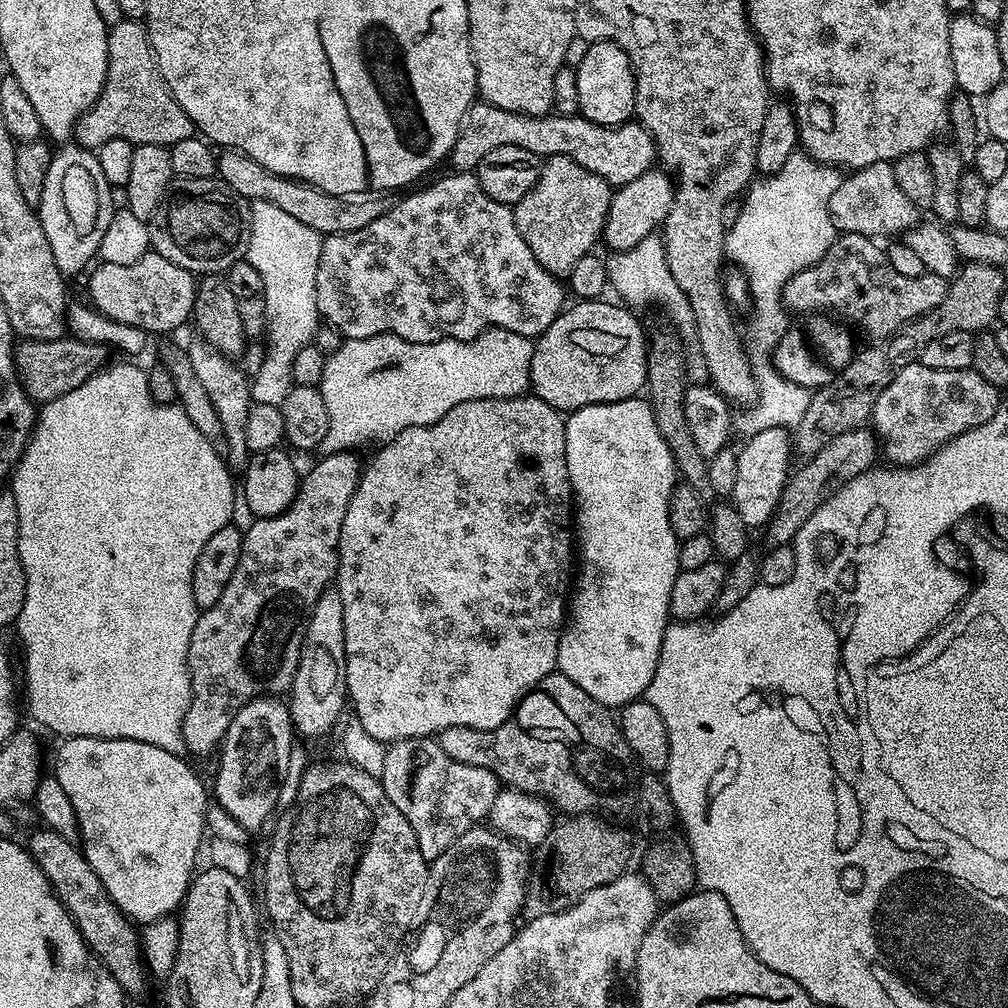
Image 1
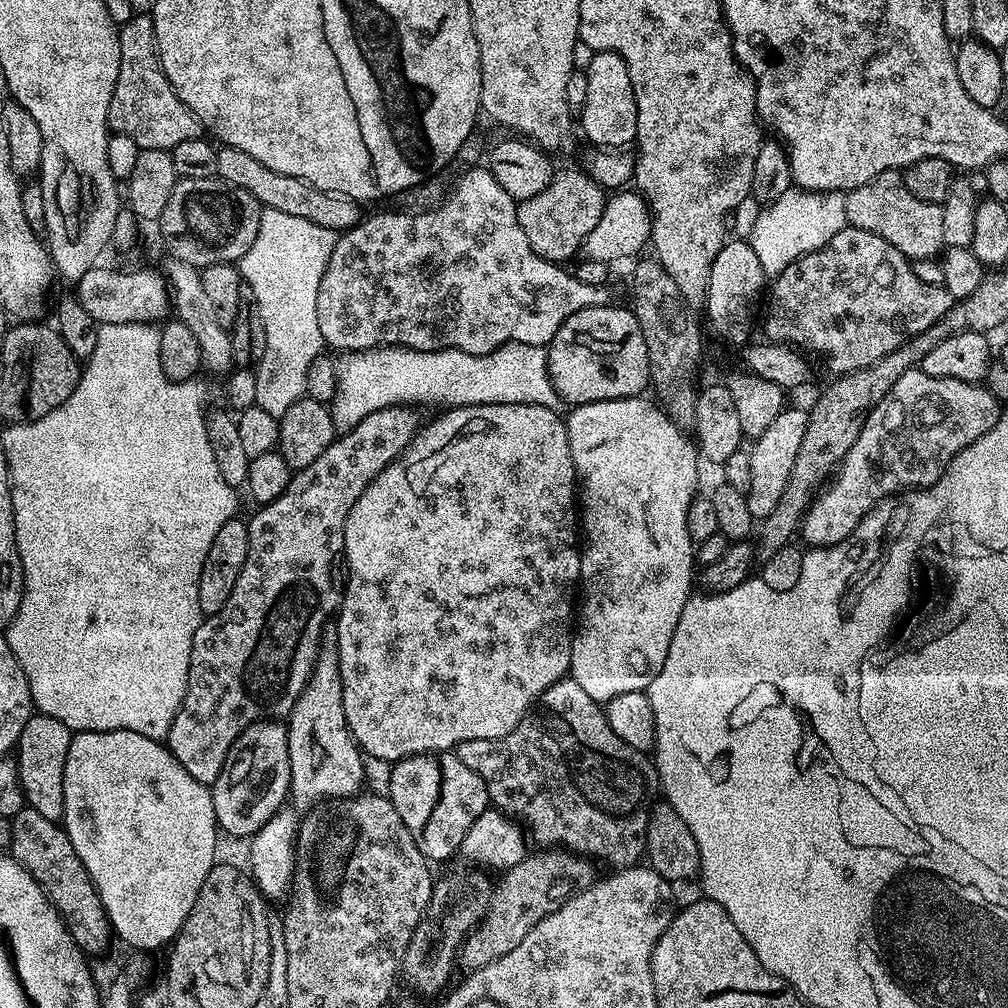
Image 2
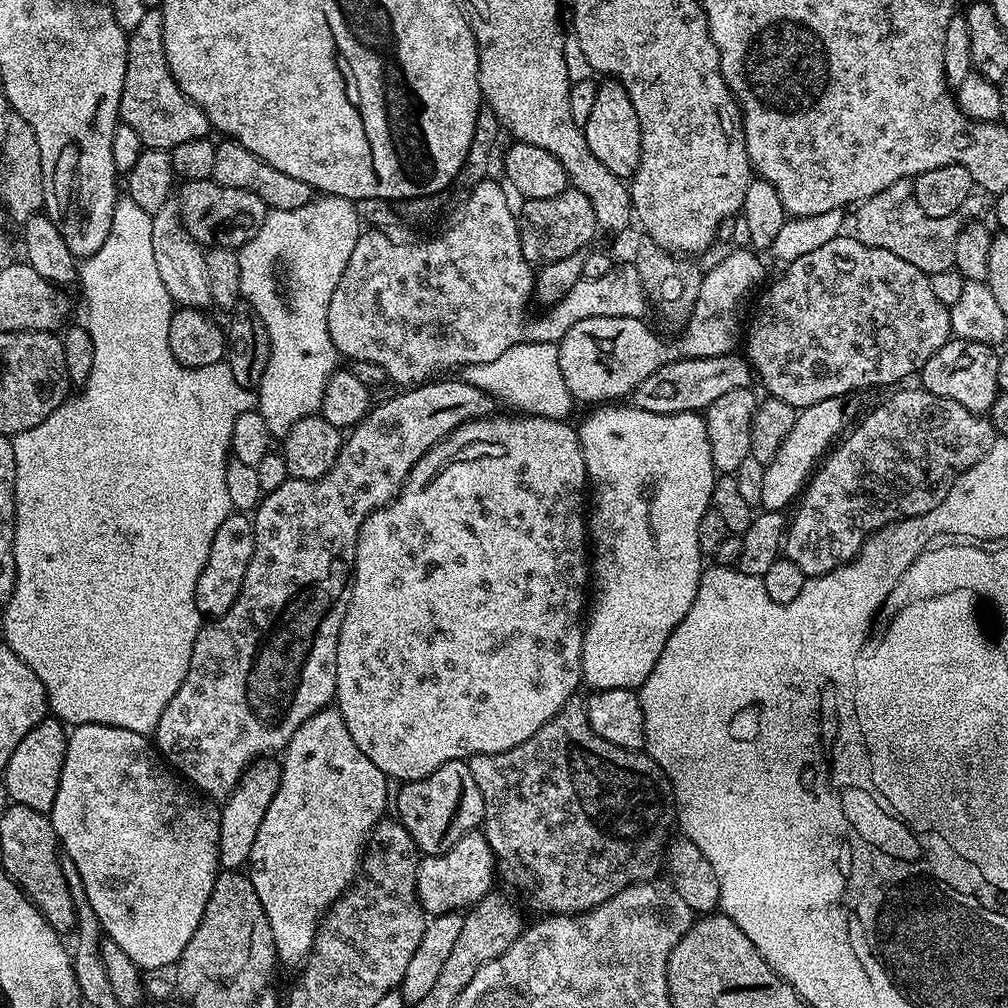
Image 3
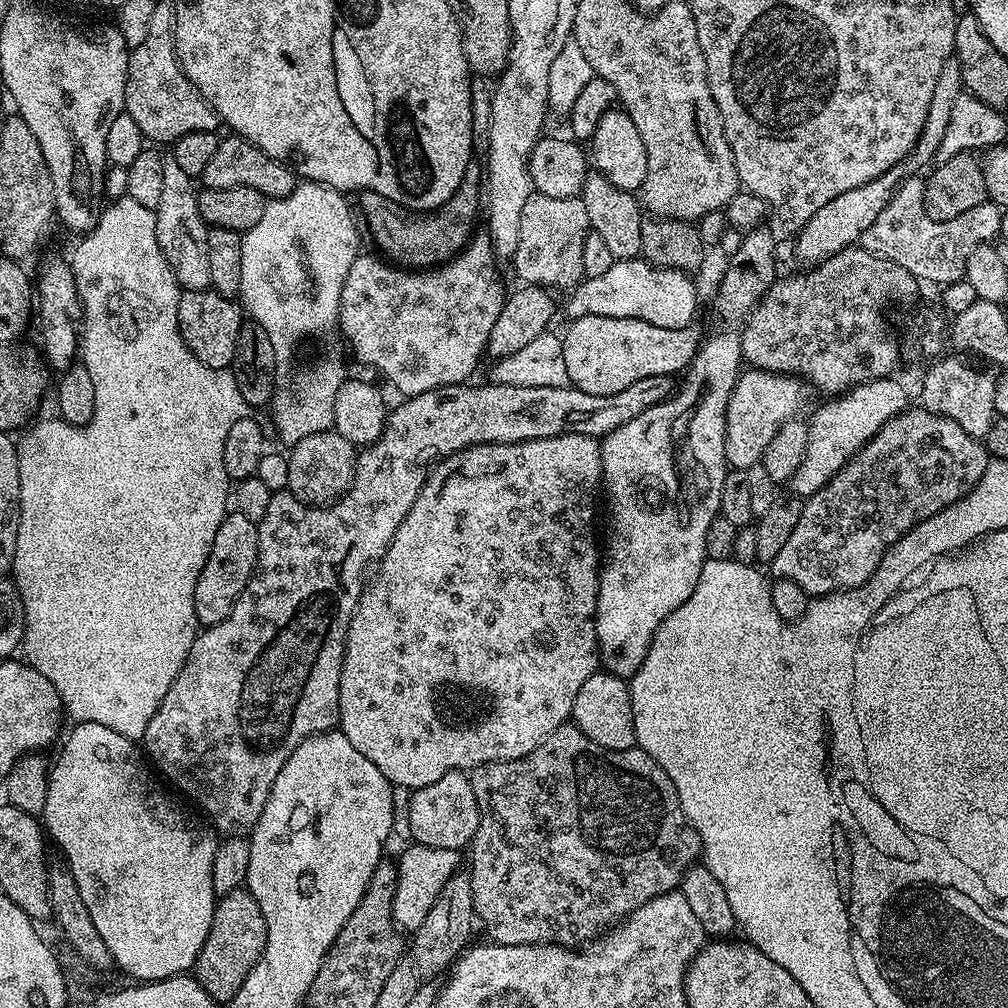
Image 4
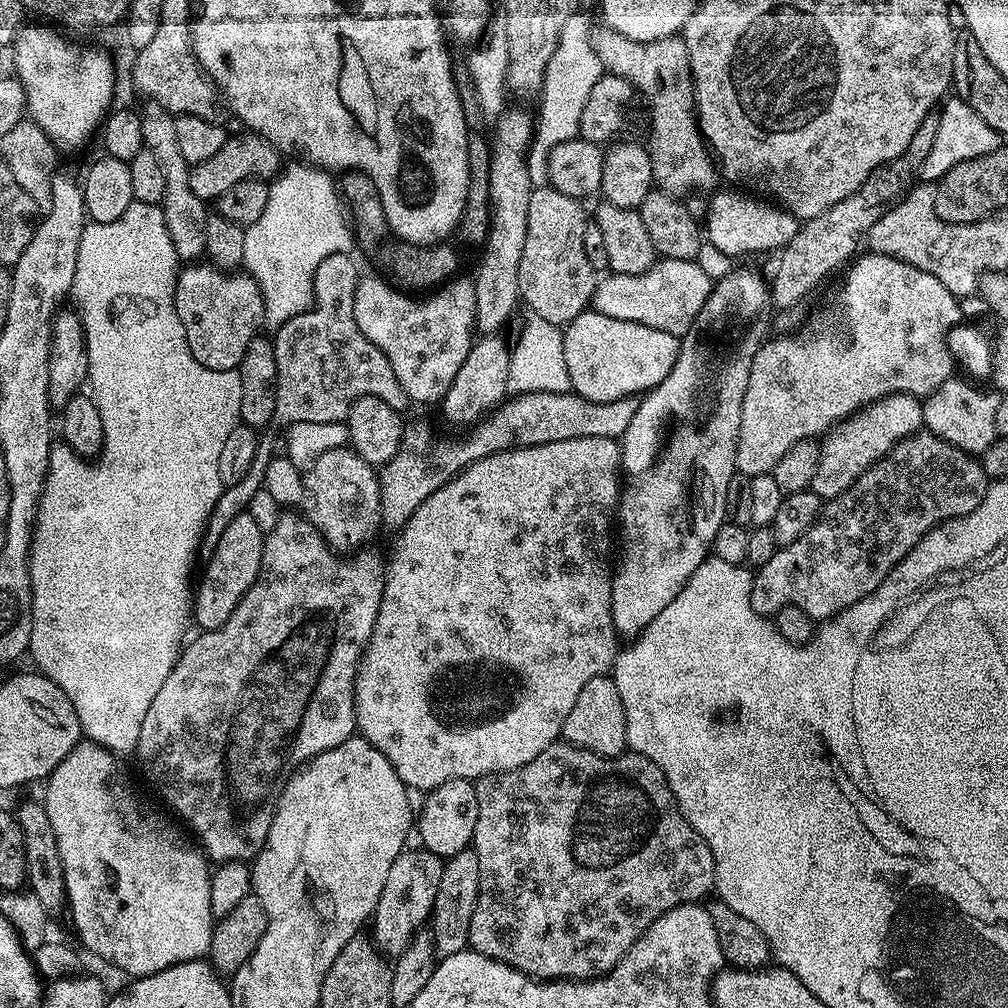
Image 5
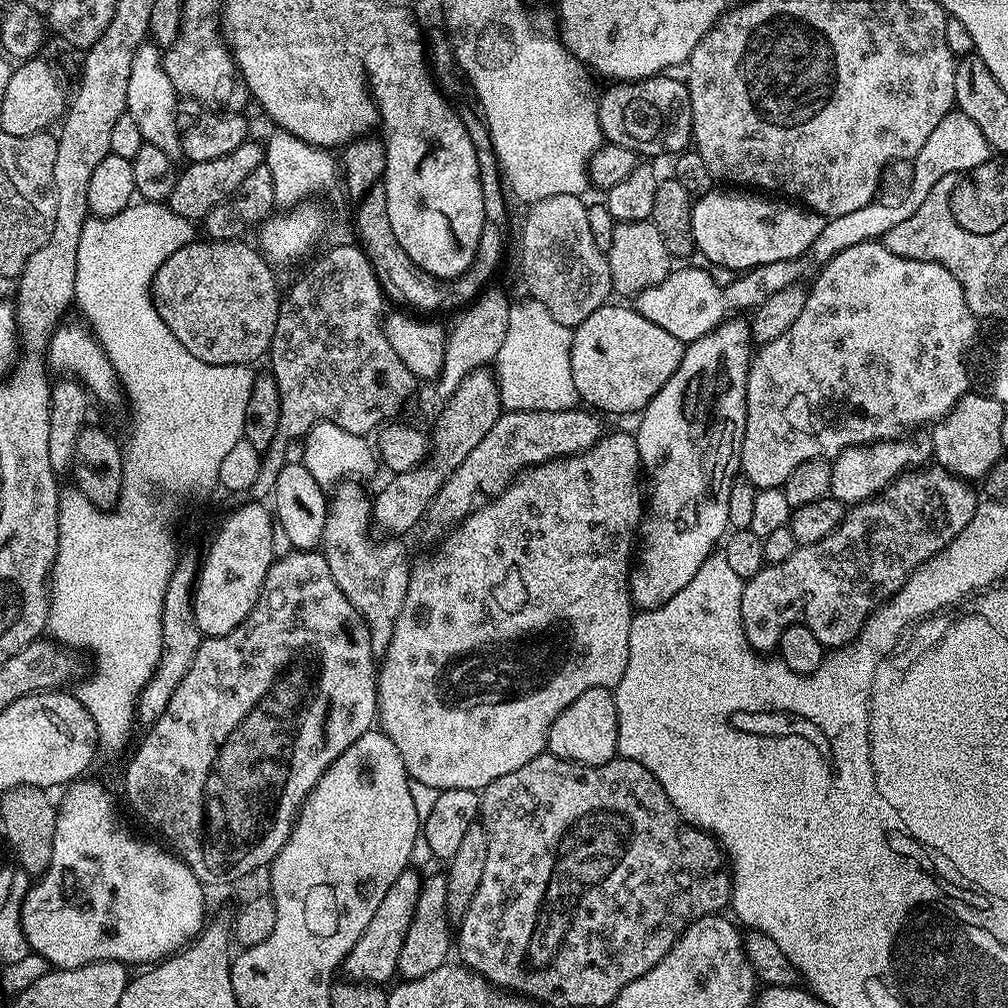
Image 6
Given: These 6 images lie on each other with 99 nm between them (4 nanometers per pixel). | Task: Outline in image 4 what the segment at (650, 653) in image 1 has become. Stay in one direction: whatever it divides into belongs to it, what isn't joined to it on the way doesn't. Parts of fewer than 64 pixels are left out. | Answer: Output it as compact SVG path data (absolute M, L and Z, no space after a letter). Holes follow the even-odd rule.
M716 332L712 337L705 339L697 350L692 363L683 373L684 385L679 385L668 399L663 400L658 406L650 406L638 414L634 422L626 422L626 426L618 426L609 436L600 440L600 457L602 458L602 488L608 491L608 541L602 544L602 563L600 565L600 593L596 599L596 637L600 647L600 663L607 671L616 676L630 678L642 666L646 654L650 650L650 642L654 638L656 629L662 622L690 594L694 594L694 586L698 586L698 574L706 570L706 530L710 530L710 522L720 515L722 502L722 482L726 482L730 471L726 458L726 406L730 402L732 387L738 382L742 371L742 346L740 345L740 332Z

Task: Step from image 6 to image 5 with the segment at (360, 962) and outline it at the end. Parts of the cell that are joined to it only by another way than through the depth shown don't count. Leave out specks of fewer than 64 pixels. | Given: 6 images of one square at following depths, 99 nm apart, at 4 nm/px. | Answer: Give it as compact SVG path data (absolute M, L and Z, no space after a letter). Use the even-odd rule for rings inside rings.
M416 846L413 852L402 851L398 858L394 858L386 886L382 886L378 906L373 910L370 921L370 939L381 956L395 958L402 955L406 946L410 946L412 937L429 923L443 869L444 860L420 846Z

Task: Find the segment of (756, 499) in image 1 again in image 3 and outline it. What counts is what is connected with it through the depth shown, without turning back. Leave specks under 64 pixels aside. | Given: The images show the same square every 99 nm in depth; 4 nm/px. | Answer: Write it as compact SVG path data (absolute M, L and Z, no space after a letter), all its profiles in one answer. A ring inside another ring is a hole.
M826 398L826 402L814 402L814 406L797 411L794 426L790 426L790 434L786 434L782 446L778 446L778 454L774 454L772 461L764 466L762 498L759 502L763 511L779 512L787 509L787 504L791 505L803 493L817 467L818 458L823 457L845 431L844 403L841 398Z

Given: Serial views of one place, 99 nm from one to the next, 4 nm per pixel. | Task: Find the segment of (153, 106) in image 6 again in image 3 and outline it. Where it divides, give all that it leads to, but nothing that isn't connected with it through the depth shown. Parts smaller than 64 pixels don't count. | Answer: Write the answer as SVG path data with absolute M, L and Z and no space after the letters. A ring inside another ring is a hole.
M170 198L152 217L150 242L154 246L154 263L158 266L158 275L170 294L173 305L182 308L207 309L212 304L210 281L206 275L205 249L197 244L180 221L180 209L177 201Z

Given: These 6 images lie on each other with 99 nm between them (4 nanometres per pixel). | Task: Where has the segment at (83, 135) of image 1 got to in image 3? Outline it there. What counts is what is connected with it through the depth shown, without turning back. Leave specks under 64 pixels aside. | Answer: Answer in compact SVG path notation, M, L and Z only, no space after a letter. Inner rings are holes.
M149 8L146 14L142 14L142 22L134 26L134 30L127 33L128 53L126 54L126 82L122 86L122 98L120 99L120 120L130 130L138 133L142 138L145 148L163 148L171 150L182 142L190 142L194 138L205 138L209 135L210 125L206 114L196 105L191 98L184 95L184 91L178 86L178 82L170 74L170 66L166 62L164 53L164 39L162 38L162 14L159 8Z

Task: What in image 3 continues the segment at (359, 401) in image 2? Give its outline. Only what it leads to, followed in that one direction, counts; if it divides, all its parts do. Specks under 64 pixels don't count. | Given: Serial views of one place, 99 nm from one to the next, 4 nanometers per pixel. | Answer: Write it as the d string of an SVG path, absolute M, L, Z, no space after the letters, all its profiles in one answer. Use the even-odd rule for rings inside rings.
M526 342L515 344L506 350L494 362L470 364L463 369L462 378L470 386L478 386L478 390L489 396L510 404L511 409L519 410L530 416L545 416L551 420L569 419L574 401L566 386L566 378L562 378L562 366L558 366L559 347L546 342Z

